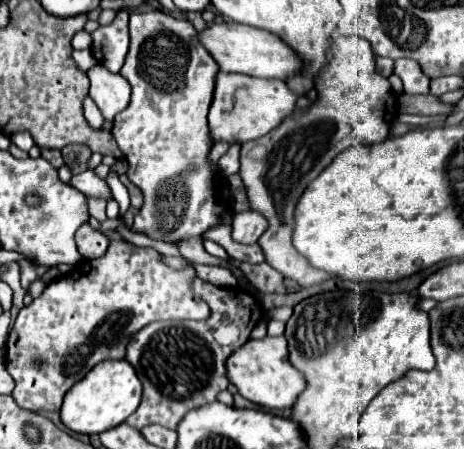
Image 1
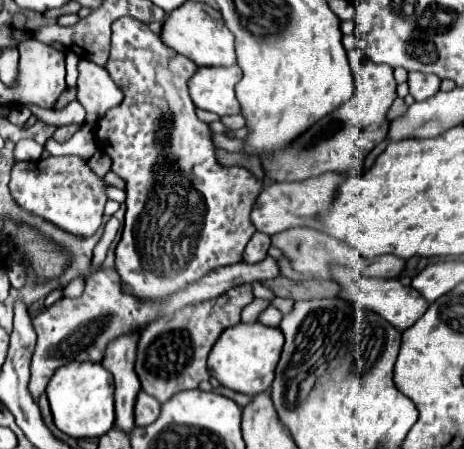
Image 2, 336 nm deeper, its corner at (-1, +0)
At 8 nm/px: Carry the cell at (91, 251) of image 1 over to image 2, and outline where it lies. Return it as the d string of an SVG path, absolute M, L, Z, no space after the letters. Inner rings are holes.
M64 155L38 161L16 161L10 175L10 193L24 209L34 211L74 235L92 235L102 225L108 185L90 169L86 159L78 155Z

